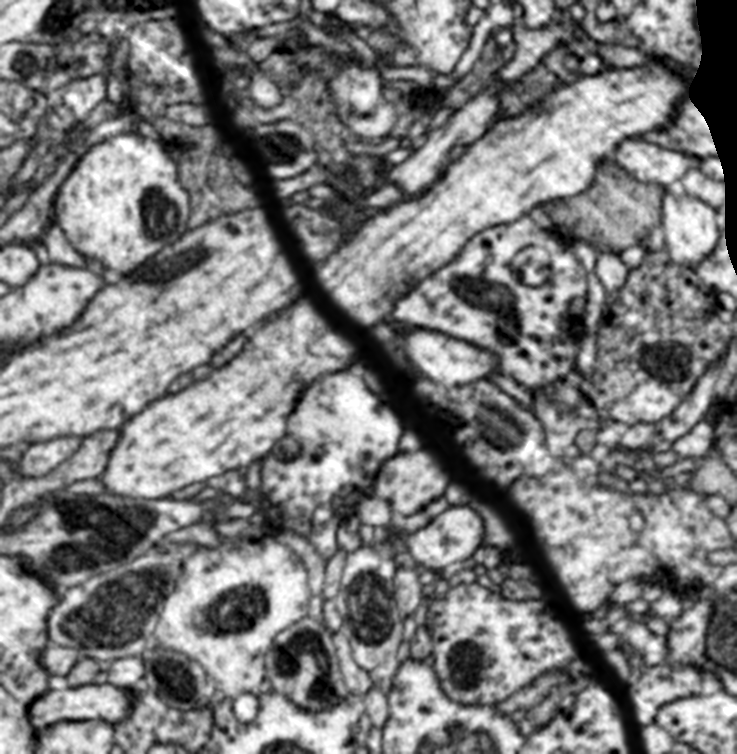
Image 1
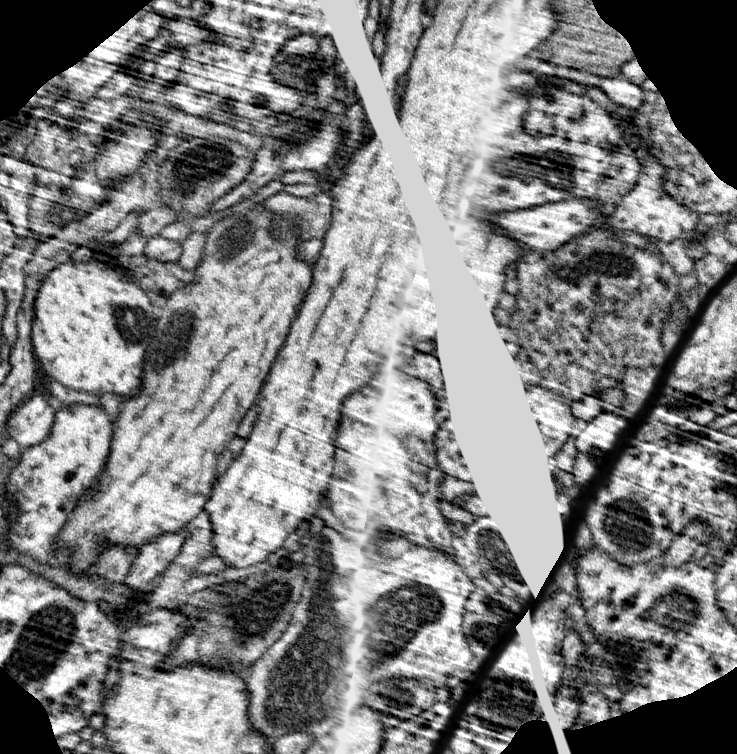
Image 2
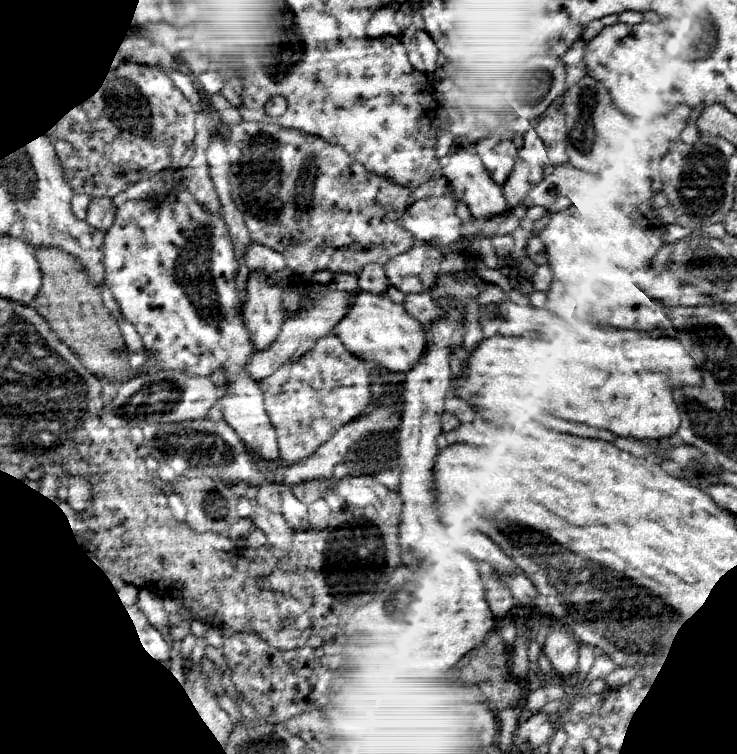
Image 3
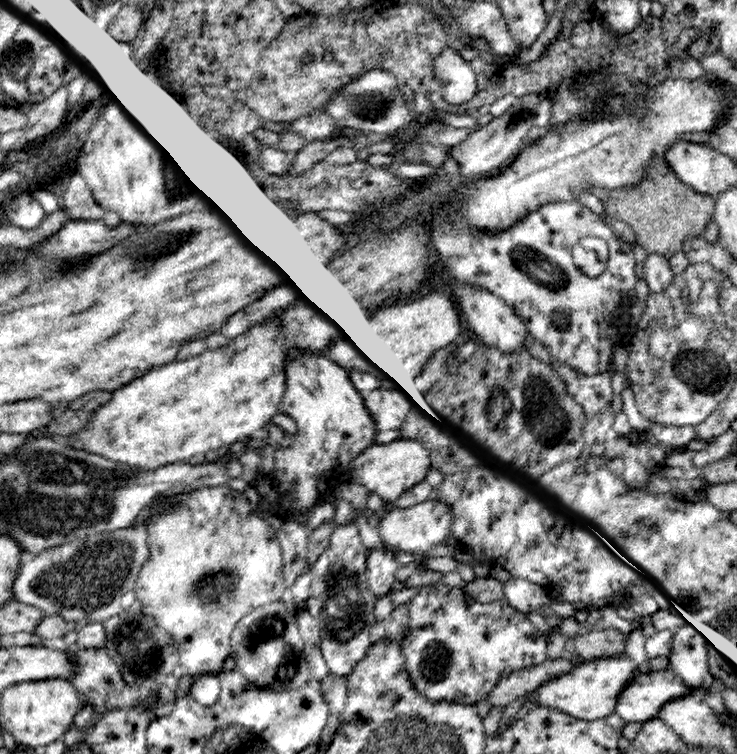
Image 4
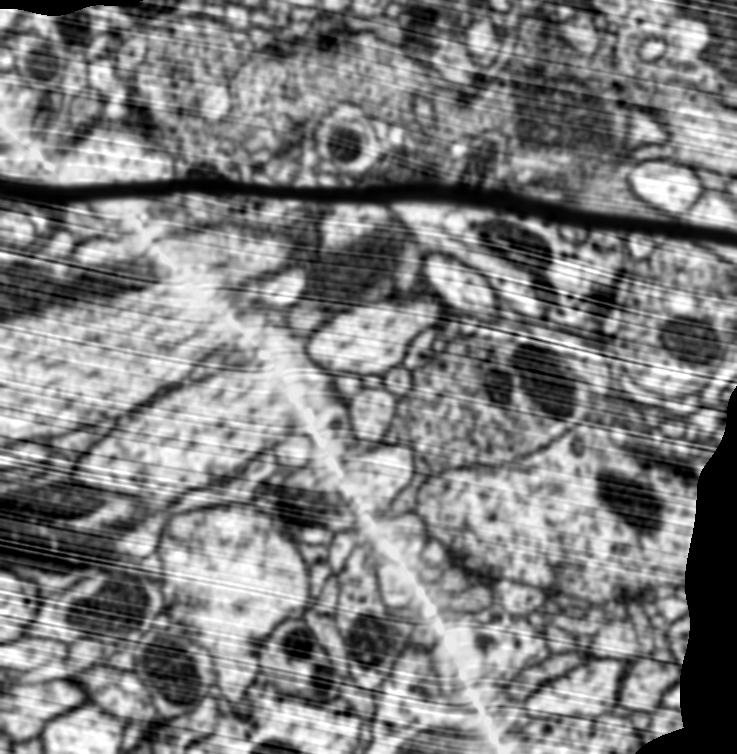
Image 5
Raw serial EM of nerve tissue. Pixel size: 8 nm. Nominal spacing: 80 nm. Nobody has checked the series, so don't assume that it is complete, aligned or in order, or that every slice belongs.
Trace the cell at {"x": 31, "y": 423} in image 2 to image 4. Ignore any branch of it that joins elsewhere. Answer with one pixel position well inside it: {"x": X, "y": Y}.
{"x": 22, "y": 210}

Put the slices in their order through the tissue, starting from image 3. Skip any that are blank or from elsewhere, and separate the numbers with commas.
3, 5, 4, 1, 2

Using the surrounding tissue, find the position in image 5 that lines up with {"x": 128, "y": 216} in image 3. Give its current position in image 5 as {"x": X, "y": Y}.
{"x": 610, "y": 256}

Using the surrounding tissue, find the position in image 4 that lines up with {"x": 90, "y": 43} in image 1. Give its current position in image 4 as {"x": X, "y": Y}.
{"x": 135, "y": 6}

